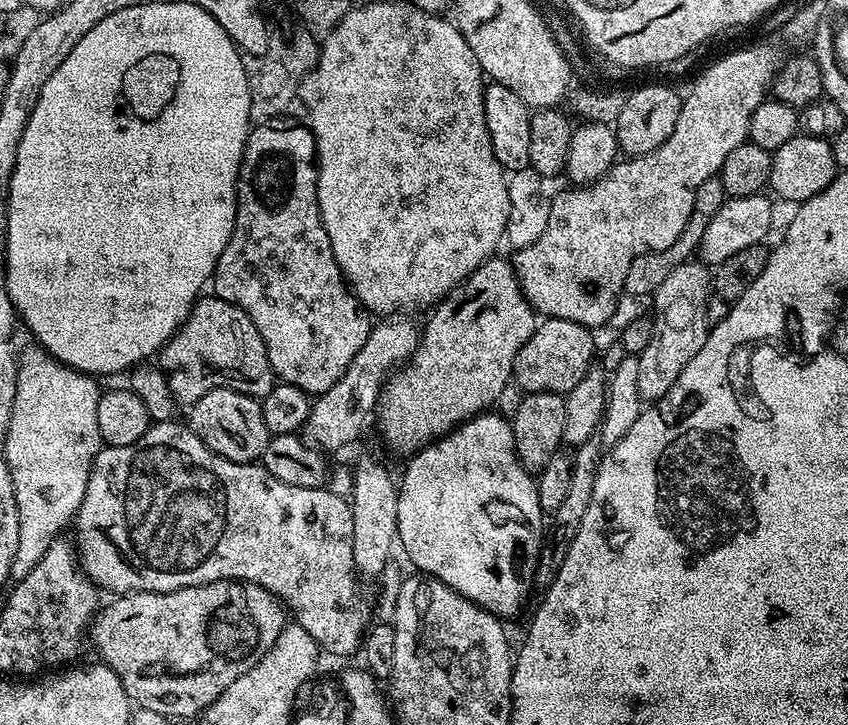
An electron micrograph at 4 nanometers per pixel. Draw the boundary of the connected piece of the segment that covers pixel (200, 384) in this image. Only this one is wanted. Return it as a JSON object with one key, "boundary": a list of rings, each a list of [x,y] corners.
{"boundary":[[[214,294],[201,295],[193,304],[192,313],[184,319],[183,326],[160,349],[158,364],[164,370],[170,394],[174,394],[176,403],[180,406],[191,406],[198,402],[198,398],[202,398],[202,394],[215,388],[229,388],[247,396],[263,398],[278,383],[270,366],[270,358],[266,354],[266,346],[262,342],[262,334],[258,334],[254,322],[250,322],[248,315],[238,306]]]}

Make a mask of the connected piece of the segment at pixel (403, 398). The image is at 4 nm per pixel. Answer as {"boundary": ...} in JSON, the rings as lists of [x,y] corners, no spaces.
{"boundary":[[[499,258],[478,266],[478,270],[471,272],[468,279],[459,288],[449,292],[431,312],[432,317],[422,324],[420,343],[412,351],[412,357],[384,381],[378,401],[380,432],[385,442],[407,454],[419,452],[434,438],[445,436],[465,420],[473,420],[481,412],[489,411],[502,393],[505,381],[512,380],[514,358],[518,358],[518,350],[522,350],[522,346],[526,346],[528,339],[536,333],[538,323],[537,313],[532,311],[520,288],[515,267]]]}

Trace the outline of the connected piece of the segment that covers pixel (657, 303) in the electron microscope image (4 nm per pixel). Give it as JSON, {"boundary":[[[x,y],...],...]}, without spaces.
{"boundary":[[[696,260],[688,261],[675,267],[652,297],[656,314],[651,317],[654,335],[646,350],[642,350],[638,357],[638,394],[641,401],[661,400],[666,390],[674,386],[678,374],[686,370],[686,362],[690,362],[690,358],[694,358],[694,354],[702,350],[710,331],[706,320],[706,306],[711,277],[707,265]]]}

